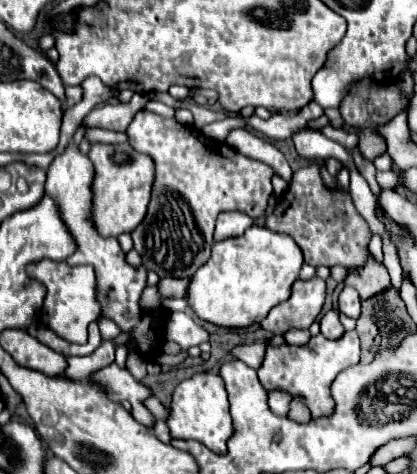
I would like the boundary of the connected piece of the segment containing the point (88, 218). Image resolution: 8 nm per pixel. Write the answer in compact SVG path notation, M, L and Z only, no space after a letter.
M74 140L68 142L66 150L58 156L54 156L50 168L48 168L48 180L46 180L46 192L58 202L62 220L68 224L74 240L76 240L76 252L66 258L66 264L78 266L78 264L90 264L96 272L96 300L102 306L102 316L114 320L122 332L128 332L128 348L152 358L160 344L164 334L164 314L156 314L152 308L140 306L142 290L146 288L146 274L148 270L144 266L132 268L126 262L126 254L120 248L118 238L104 238L96 232L96 226L92 224L92 162L86 154L80 152L78 144Z

